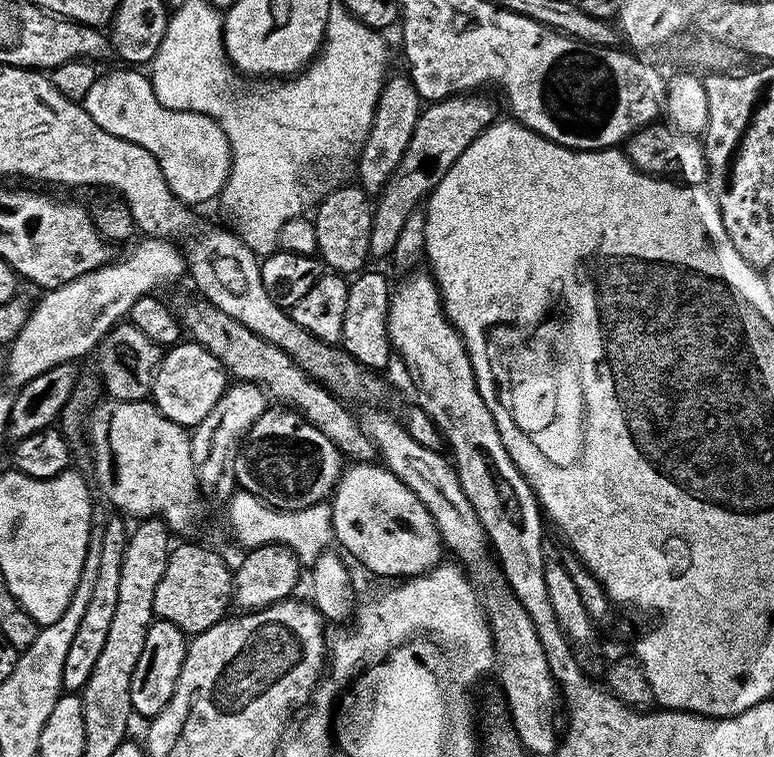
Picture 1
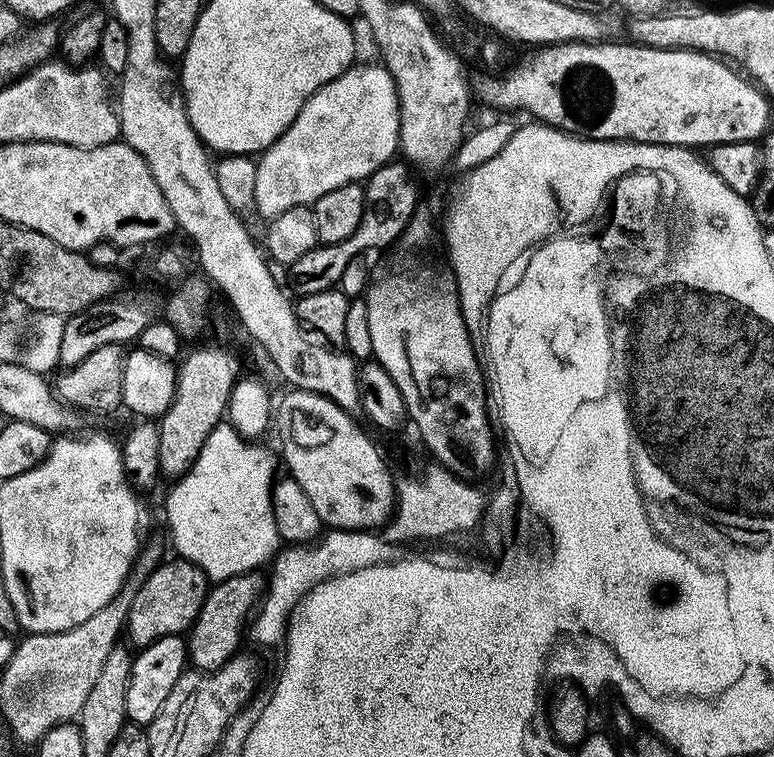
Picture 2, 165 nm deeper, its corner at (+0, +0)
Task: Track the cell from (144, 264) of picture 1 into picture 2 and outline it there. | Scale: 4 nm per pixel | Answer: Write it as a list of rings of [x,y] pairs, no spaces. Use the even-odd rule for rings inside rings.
[[[376,64],[353,66],[334,78],[304,103],[298,110],[298,118],[284,133],[265,148],[255,161],[257,182],[254,185],[255,211],[265,218],[282,214],[291,208],[302,208],[316,203],[322,194],[338,190],[338,186],[364,182],[373,172],[379,170],[397,155],[400,142],[400,99],[396,83],[388,69]]]

